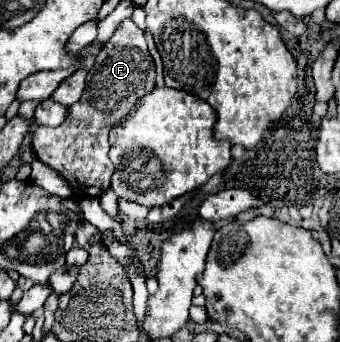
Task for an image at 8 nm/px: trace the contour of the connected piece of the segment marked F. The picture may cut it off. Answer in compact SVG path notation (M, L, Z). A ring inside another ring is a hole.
M127 17L117 27L113 37L105 43L101 53L97 55L95 67L87 75L87 85L85 85L83 97L75 105L69 107L69 117L59 127L37 127L35 129L31 145L33 145L37 159L43 161L45 165L49 165L51 169L55 169L59 175L63 175L67 179L69 187L73 189L73 195L79 195L79 197L99 197L99 195L103 195L103 191L109 189L109 179L113 175L113 163L109 159L107 133L117 121L121 121L125 117L125 113L131 111L131 107L135 105L137 99L145 97L153 89L155 89L155 67L153 67L153 59L147 51L145 35L133 23L133 19Z

